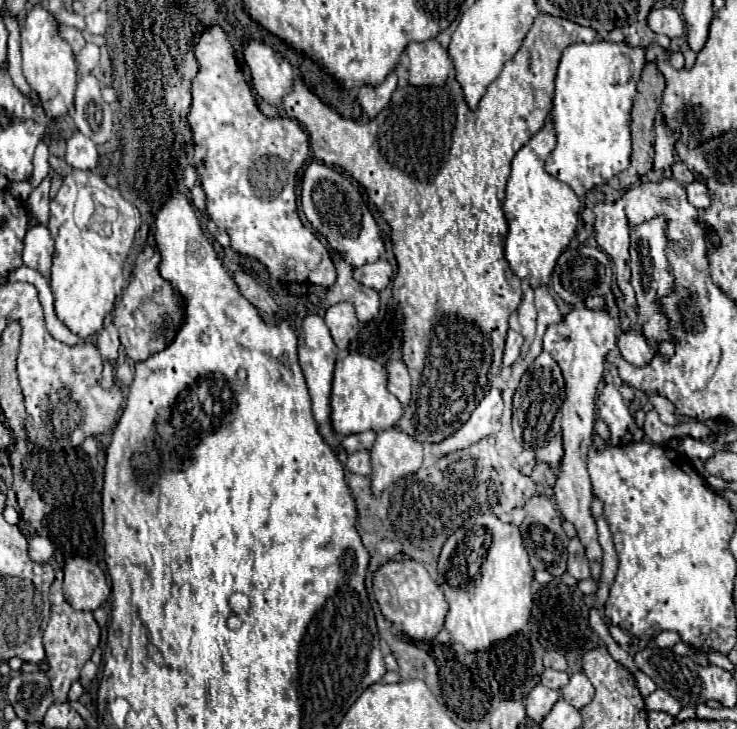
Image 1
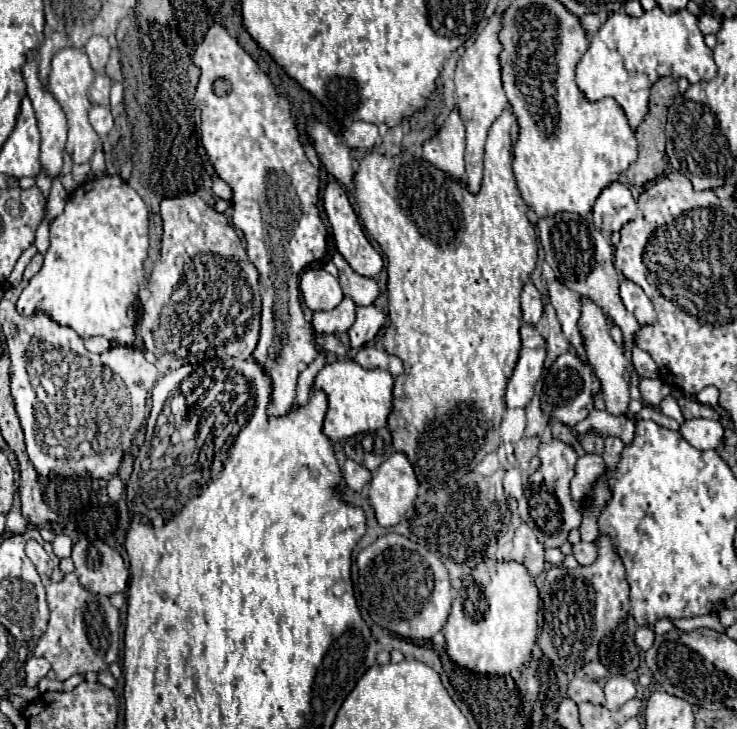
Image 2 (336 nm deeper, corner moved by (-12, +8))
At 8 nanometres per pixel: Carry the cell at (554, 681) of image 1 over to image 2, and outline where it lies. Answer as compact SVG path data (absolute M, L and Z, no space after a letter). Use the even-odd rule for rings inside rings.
M572 678L568 684L568 696L580 704L580 702L594 702L594 704L604 704L604 692L600 682L584 680L584 678Z

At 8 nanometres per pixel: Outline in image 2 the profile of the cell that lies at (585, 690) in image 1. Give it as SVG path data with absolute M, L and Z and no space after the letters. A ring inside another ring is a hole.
M610 676L604 682L604 694L606 694L606 708L618 710L622 704L632 700L636 696L636 686L626 676Z

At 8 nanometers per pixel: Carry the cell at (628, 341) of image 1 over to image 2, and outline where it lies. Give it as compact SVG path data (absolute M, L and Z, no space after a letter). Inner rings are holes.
M622 280L620 296L622 296L622 302L624 302L626 310L632 312L642 326L648 326L648 324L656 322L656 312L652 308L652 302L648 300L648 296L642 292L640 286L636 286L630 280Z

